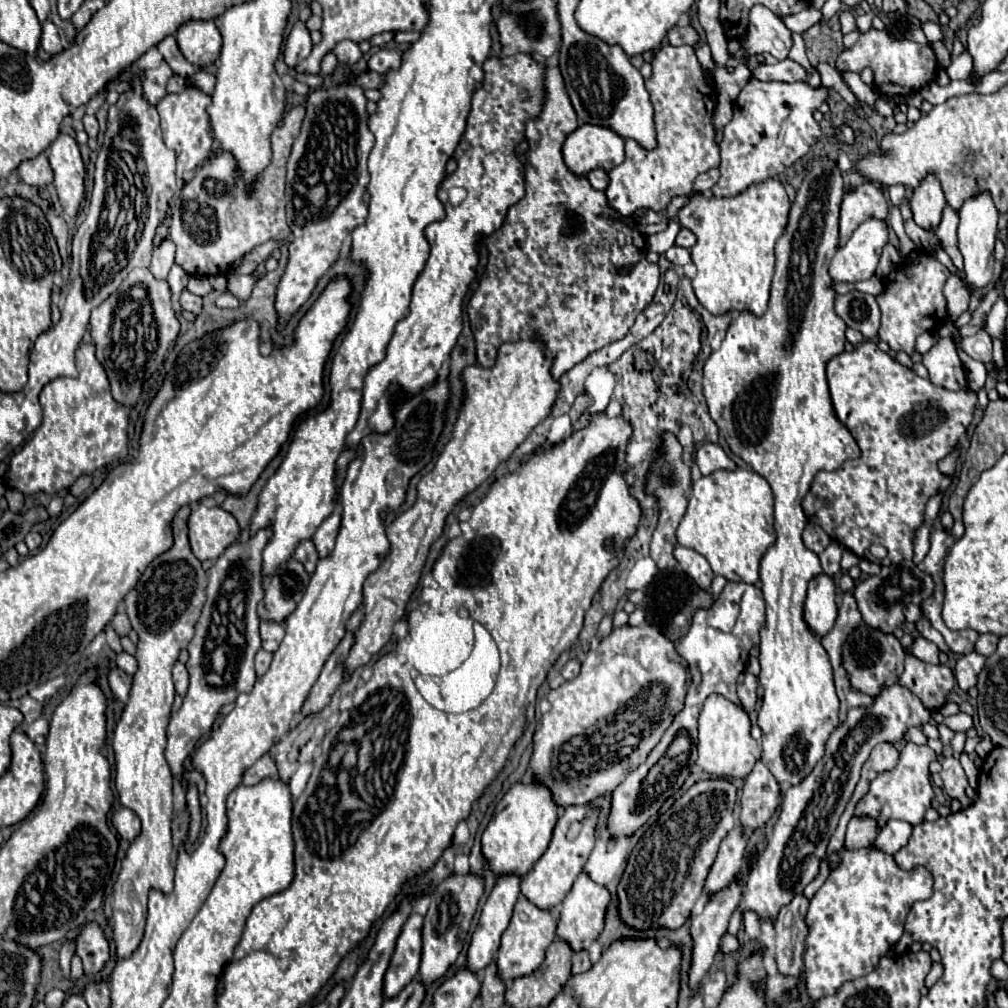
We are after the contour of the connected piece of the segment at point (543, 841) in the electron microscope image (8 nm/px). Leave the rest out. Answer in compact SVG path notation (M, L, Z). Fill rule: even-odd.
M529 779L511 785L511 789L499 801L495 815L481 837L483 855L487 857L489 867L495 873L505 871L505 873L525 875L533 867L533 863L545 853L555 823L559 819L559 809L561 807L555 803L551 789L541 781Z

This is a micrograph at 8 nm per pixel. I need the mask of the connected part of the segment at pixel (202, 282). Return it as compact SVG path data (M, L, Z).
M191 275L191 277L189 277L189 285L187 285L187 289L189 289L191 293L199 295L199 297L205 297L207 293L211 293L211 285L209 285L209 281L207 281L205 277L197 277L197 275Z

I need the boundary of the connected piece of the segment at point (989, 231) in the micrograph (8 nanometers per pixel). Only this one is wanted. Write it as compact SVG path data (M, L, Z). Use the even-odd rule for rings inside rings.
M981 191L965 199L963 207L959 209L959 219L961 221L959 221L957 235L959 235L959 251L963 253L963 259L965 259L967 283L971 285L969 289L977 289L977 287L987 285L993 273L993 245L995 245L999 211L995 209L989 191Z

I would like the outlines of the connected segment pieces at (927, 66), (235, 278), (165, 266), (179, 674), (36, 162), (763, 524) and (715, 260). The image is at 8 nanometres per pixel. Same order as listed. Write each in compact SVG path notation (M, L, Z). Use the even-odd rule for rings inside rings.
M869 29L865 35L861 35L857 39L857 43L853 45L853 49L845 49L839 59L837 59L837 67L839 71L853 71L859 73L859 65L863 67L871 67L875 73L875 89L883 95L903 95L909 97L911 93L917 93L921 87L925 87L927 83L931 83L935 79L937 73L937 61L935 61L935 53L931 49L931 45L917 45L913 41L907 41L901 35L895 35L893 31L875 31ZM859 51L865 51L865 57L859 63Z
M231 275L227 279L227 291L233 293L241 303L245 303L251 295L255 279L251 275Z
M165 237L157 247L155 247L155 251L153 251L153 261L151 261L151 273L155 275L155 277L161 277L161 279L165 279L167 277L167 273L169 273L169 269L171 269L171 265L173 265L173 261L175 261L175 243L171 241L171 237Z
M177 661L173 667L173 681L175 681L175 691L183 697L187 685L189 685L189 677L187 677L187 669L181 661Z
M41 153L37 155L35 159L27 159L19 165L17 169L19 177L23 183L31 185L31 187L45 187L53 181L53 173L49 169L49 161L47 161L47 155Z
M737 467L735 471L721 469L697 479L691 487L687 513L677 529L677 541L683 547L677 543L673 555L701 589L709 589L715 575L723 575L729 581L759 583L759 559L775 541L769 483L745 467Z
M767 179L757 185L749 185L743 193L735 197L715 197L715 195L705 197L703 193L689 195L689 203L677 211L675 221L697 237L697 243L691 247L691 259L697 267L697 275L693 277L693 289L699 303L705 309L709 309L711 313L745 311L745 309L751 311L753 315L765 313L771 293L771 281L775 273L773 247L775 241L785 231L789 209L791 209L791 201L779 179Z

